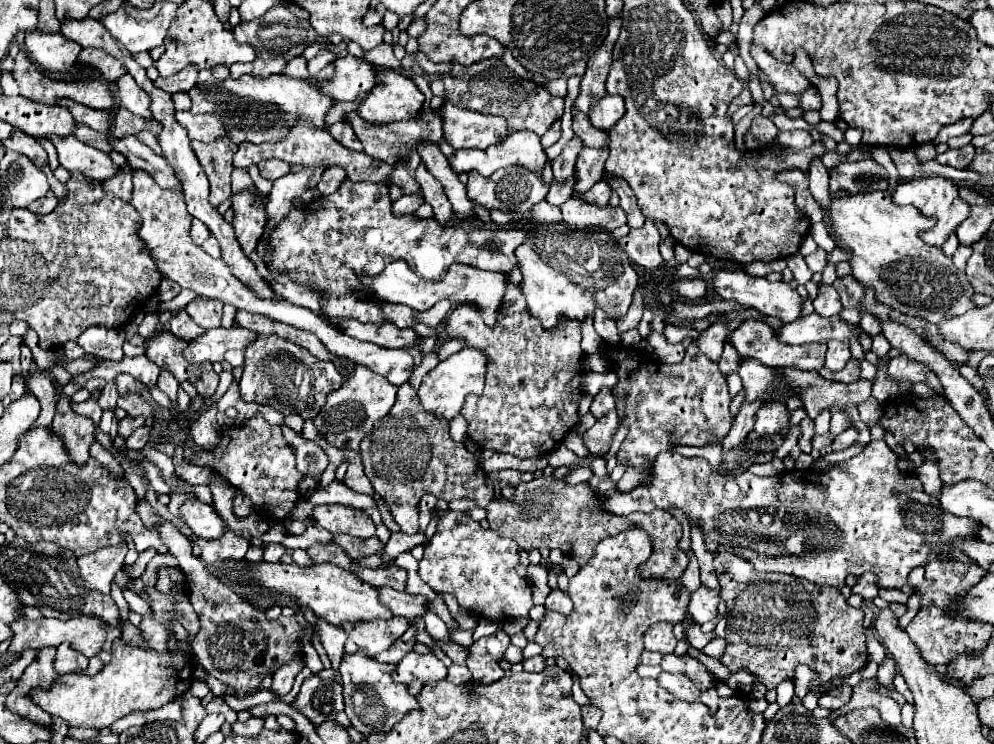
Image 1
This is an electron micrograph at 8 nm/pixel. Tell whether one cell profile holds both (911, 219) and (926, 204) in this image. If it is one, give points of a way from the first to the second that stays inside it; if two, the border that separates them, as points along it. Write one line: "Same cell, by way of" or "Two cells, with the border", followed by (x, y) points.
Two cells, with the border (892, 200), (899, 206), (914, 206), (924, 217), (935, 219), (934, 226), (931, 226), (931, 229), (922, 231), (919, 234), (919, 238), (926, 243)

